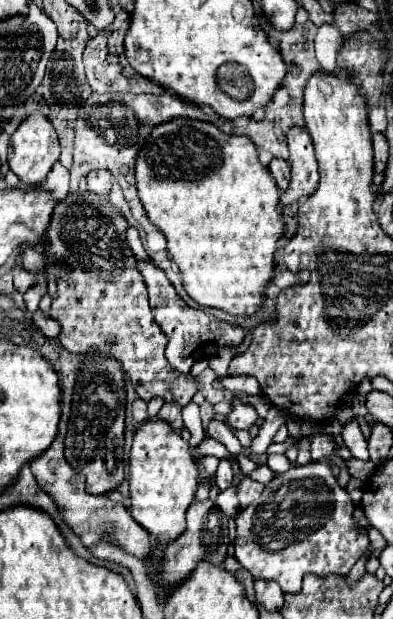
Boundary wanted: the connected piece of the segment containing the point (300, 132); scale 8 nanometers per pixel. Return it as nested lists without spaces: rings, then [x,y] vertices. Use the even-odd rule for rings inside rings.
[[[291,128],[289,136],[289,164],[291,164],[291,186],[289,192],[281,194],[281,204],[289,206],[303,196],[311,196],[319,184],[317,158],[309,134],[303,128]]]

